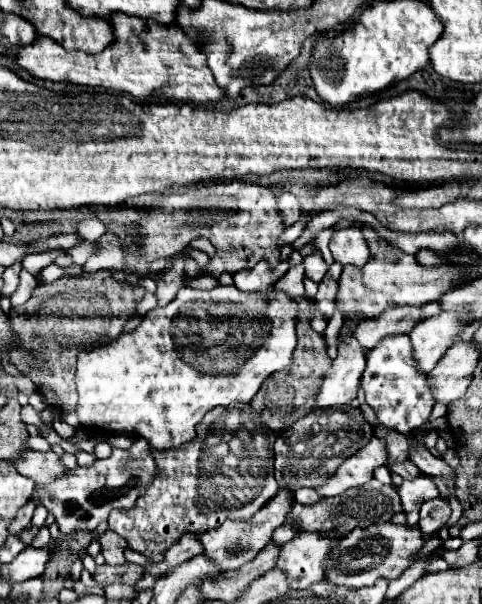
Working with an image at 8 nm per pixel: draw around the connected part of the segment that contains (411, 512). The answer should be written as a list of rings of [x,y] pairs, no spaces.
[[[415,478],[415,480],[409,480],[409,482],[403,482],[399,488],[397,488],[397,494],[401,498],[401,506],[403,506],[403,512],[407,516],[407,526],[415,526],[419,522],[419,508],[423,502],[427,500],[433,500],[439,496],[439,490],[437,486],[433,484],[431,478]]]

